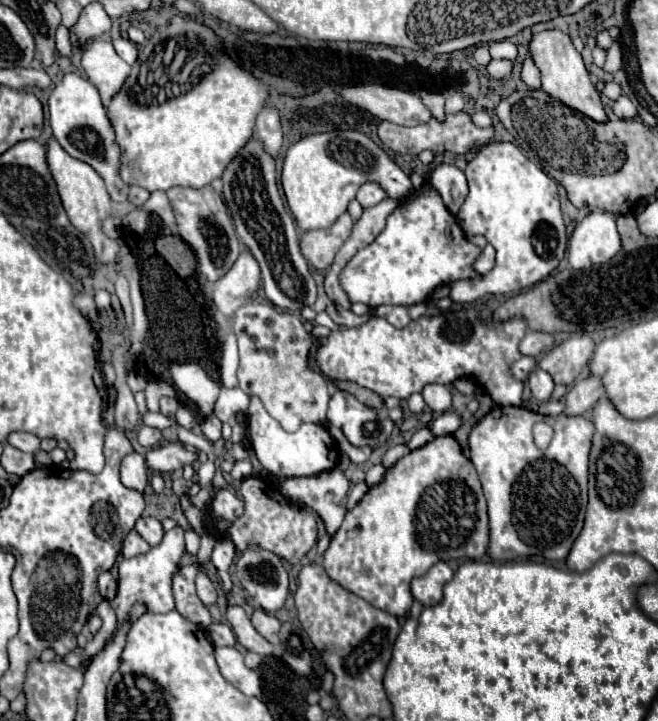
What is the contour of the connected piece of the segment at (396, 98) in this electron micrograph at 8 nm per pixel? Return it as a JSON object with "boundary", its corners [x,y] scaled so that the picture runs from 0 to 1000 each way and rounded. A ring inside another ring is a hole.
{"boundary":[[[546,115],[533,121],[521,121],[518,135],[546,151],[561,154],[573,165],[588,165],[603,173],[637,173],[652,168],[655,157],[640,143],[640,137],[616,123],[591,121],[579,115]]]}

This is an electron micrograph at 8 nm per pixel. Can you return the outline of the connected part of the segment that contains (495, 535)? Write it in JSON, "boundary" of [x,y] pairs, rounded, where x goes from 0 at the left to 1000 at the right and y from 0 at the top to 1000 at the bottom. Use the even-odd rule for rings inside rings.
{"boundary":[[[752,564],[746,567],[713,601],[713,637],[725,650],[737,692],[740,692],[740,706],[743,706],[743,761],[740,767],[746,770],[746,775],[752,778],[783,778],[783,775],[831,775],[831,778],[853,778],[862,773],[871,750],[877,748],[883,731],[886,731],[886,720],[889,720],[889,703],[892,703],[892,662],[895,662],[895,623],[898,623],[898,609],[901,609],[901,587],[889,578],[859,578],[859,576],[847,576],[847,578],[828,578],[822,576],[822,584],[834,587],[843,598],[840,612],[834,614],[834,620],[828,626],[822,626],[813,612],[810,612],[810,589],[819,584],[819,573],[810,573],[798,564]]]}

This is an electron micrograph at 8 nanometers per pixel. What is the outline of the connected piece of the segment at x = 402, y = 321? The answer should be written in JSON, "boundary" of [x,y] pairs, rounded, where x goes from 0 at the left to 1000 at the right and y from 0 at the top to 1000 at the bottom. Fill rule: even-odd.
{"boundary":[[[579,423],[573,426],[573,437],[588,442],[594,451],[600,451],[603,456],[612,456],[616,451],[622,451],[622,429],[619,426],[597,426],[597,423]]]}

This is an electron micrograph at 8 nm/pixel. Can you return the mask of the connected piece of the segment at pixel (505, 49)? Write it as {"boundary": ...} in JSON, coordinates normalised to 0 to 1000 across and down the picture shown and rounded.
{"boundary":[[[767,54],[767,57],[749,57],[749,60],[740,62],[740,68],[743,68],[746,79],[771,79],[777,85],[786,79],[786,68],[783,68],[783,62],[777,62],[774,54]]]}

